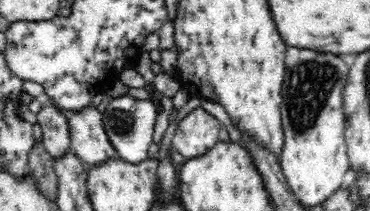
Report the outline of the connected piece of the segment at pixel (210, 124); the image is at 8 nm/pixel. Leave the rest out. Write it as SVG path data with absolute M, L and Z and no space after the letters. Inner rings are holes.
M203 107L194 108L176 124L171 146L186 158L200 156L220 140L218 131L221 125Z

